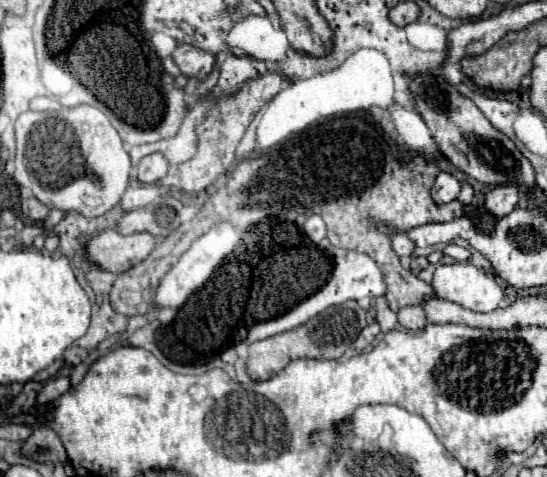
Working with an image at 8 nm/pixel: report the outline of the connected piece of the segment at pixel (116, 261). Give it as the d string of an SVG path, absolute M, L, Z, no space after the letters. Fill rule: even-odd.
M107 229L97 237L87 241L87 259L111 273L123 273L151 253L155 245L163 243L165 237L155 237L151 233L121 235L117 229Z

